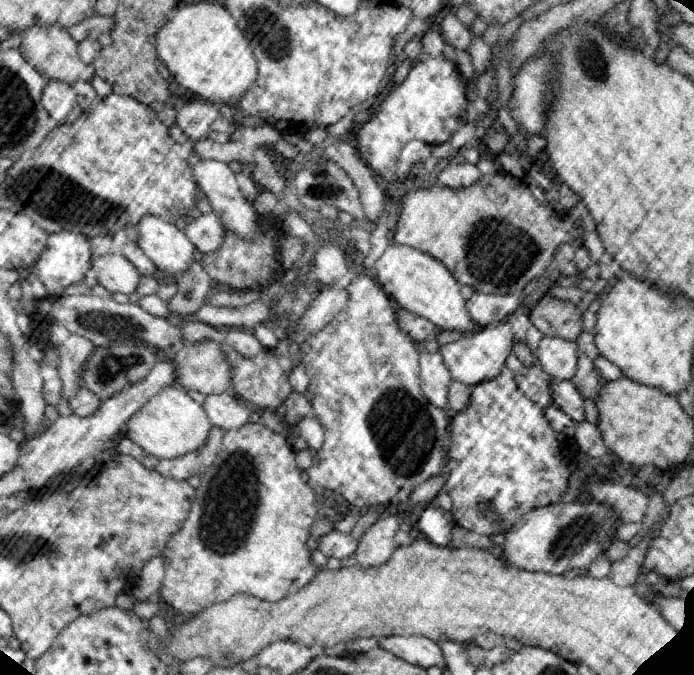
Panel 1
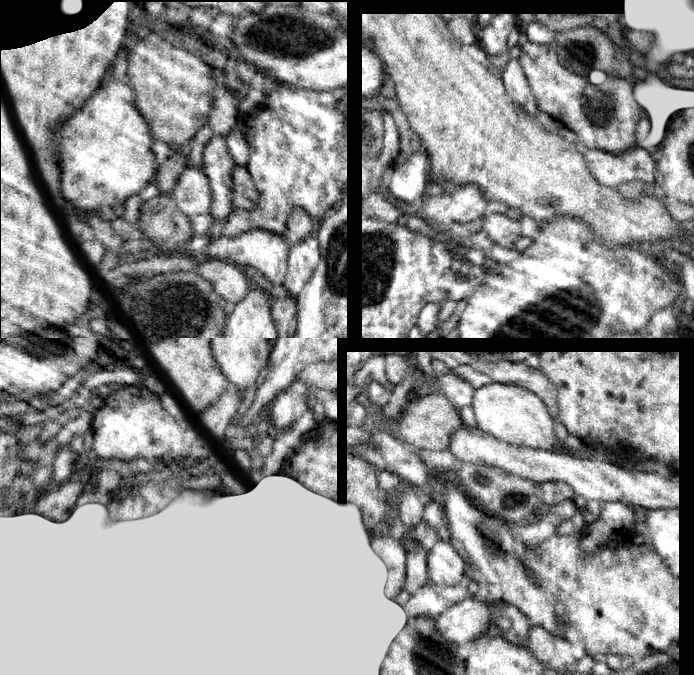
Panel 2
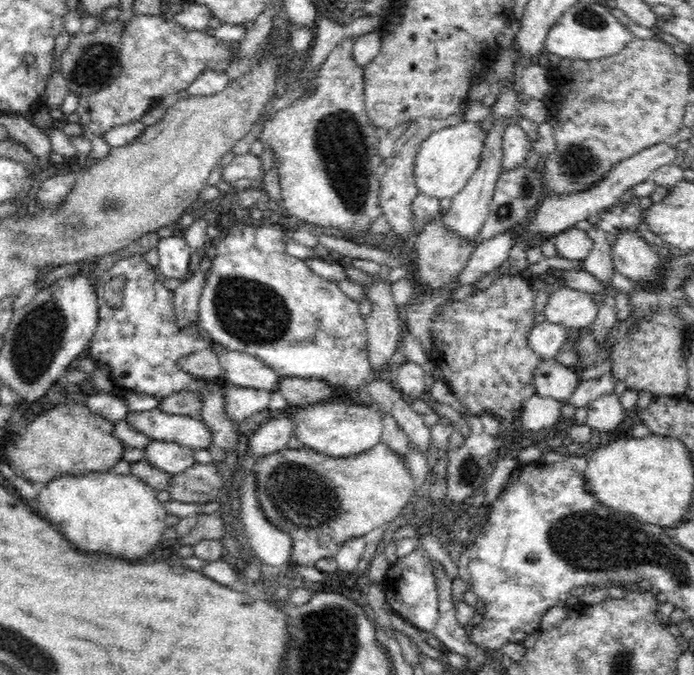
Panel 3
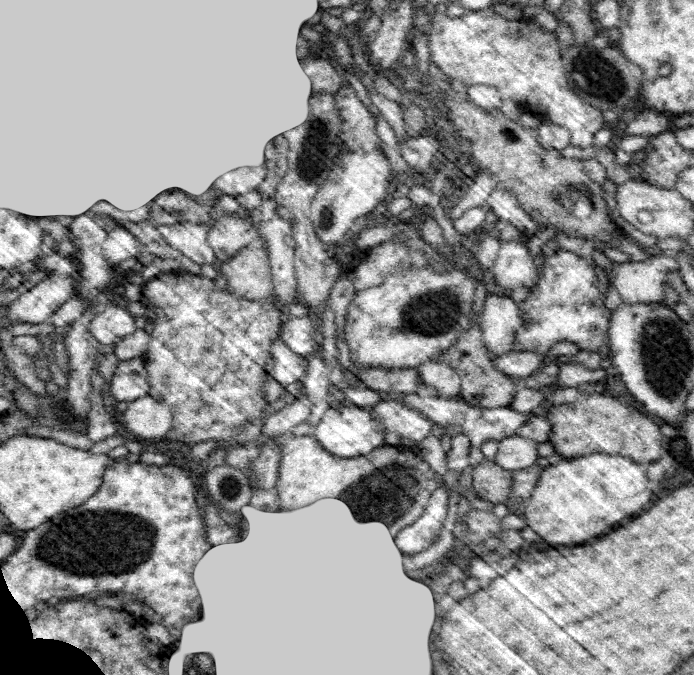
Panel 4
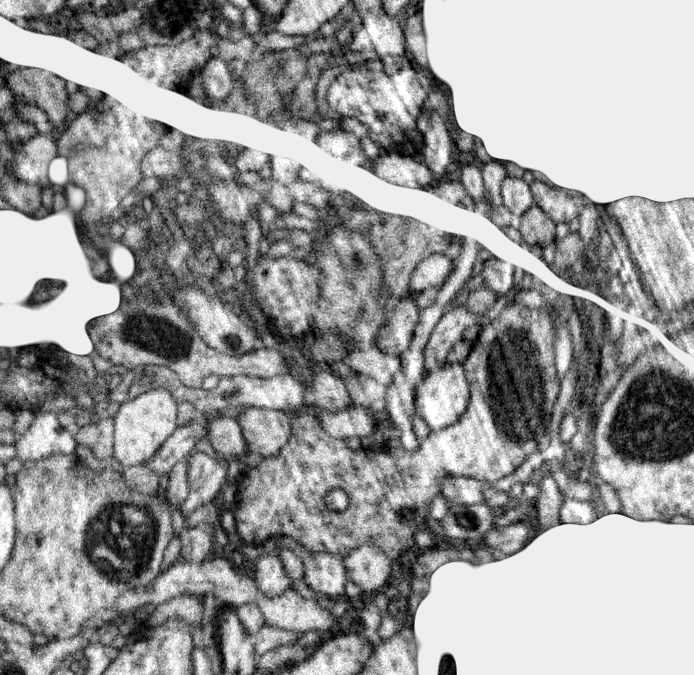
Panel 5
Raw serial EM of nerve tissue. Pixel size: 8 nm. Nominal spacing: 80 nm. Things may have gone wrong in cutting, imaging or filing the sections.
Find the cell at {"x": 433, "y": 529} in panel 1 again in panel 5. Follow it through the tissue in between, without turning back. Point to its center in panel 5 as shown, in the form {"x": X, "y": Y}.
{"x": 340, "y": 147}

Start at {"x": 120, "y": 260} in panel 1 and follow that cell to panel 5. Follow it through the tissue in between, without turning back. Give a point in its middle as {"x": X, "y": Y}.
{"x": 197, "y": 542}

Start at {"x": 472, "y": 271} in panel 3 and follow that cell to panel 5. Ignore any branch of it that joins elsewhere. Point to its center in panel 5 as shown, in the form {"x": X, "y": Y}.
{"x": 207, "y": 474}

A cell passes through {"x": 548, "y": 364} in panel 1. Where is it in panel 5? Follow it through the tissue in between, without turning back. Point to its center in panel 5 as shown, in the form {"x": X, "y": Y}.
{"x": 516, "y": 196}

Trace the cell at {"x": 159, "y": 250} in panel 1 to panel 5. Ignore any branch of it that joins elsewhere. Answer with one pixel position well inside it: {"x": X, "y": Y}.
{"x": 273, "y": 581}

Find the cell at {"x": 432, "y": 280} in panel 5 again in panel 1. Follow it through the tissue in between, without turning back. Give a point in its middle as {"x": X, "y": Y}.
{"x": 436, "y": 379}

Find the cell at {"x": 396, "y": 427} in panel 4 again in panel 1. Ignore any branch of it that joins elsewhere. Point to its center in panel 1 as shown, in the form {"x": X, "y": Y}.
{"x": 487, "y": 310}

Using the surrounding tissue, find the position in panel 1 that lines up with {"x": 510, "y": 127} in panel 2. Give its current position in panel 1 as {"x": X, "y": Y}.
{"x": 389, "y": 612}

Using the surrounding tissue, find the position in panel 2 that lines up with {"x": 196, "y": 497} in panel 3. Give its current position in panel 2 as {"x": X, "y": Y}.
{"x": 148, "y": 230}

